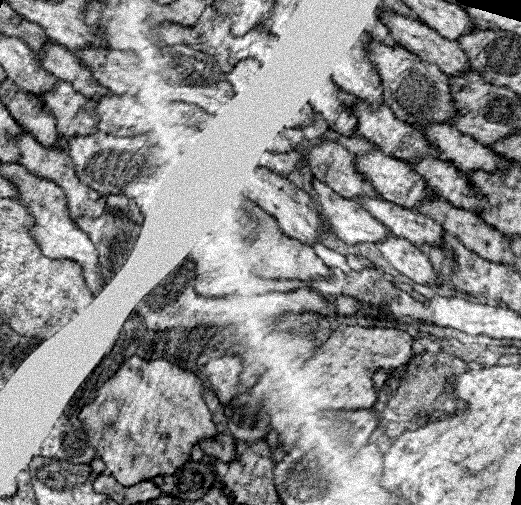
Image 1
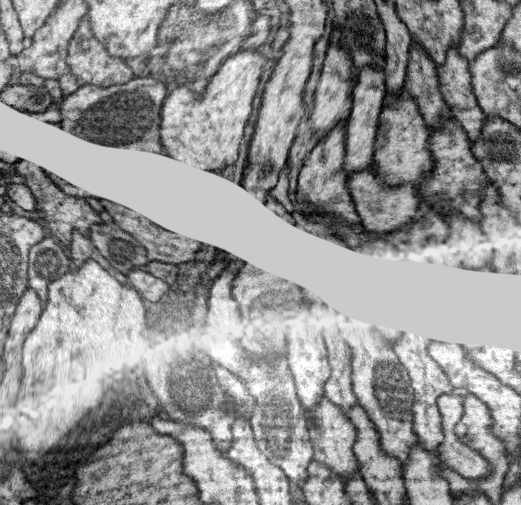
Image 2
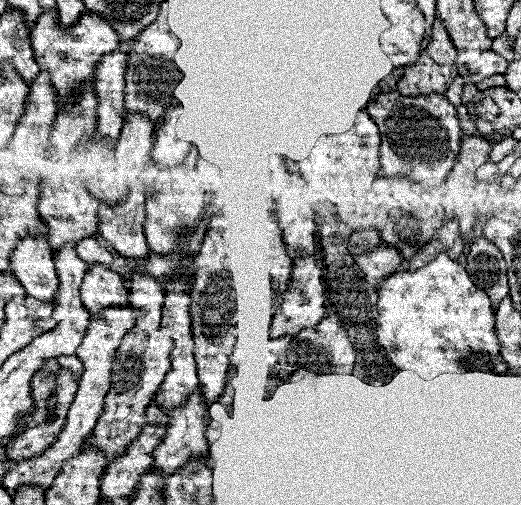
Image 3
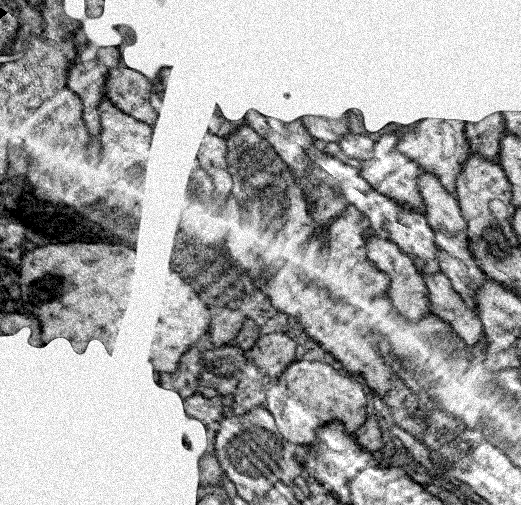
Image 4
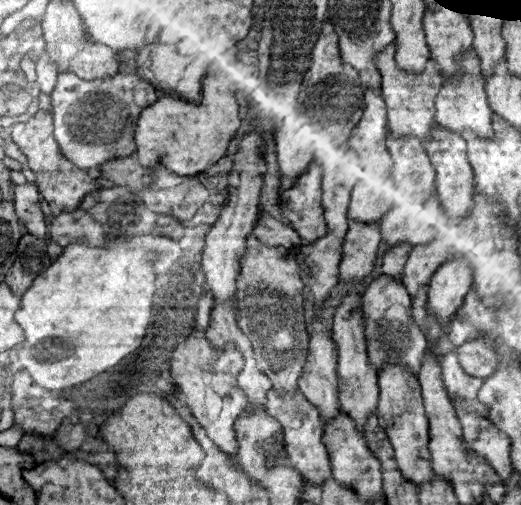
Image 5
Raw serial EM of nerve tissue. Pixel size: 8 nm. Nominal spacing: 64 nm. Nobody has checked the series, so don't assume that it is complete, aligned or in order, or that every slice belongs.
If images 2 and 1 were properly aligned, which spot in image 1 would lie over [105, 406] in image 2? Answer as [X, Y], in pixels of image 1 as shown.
[121, 359]

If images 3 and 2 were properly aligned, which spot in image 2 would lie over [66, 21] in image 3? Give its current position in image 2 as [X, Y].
[433, 3]

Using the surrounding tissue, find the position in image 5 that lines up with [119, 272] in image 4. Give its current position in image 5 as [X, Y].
[115, 329]

